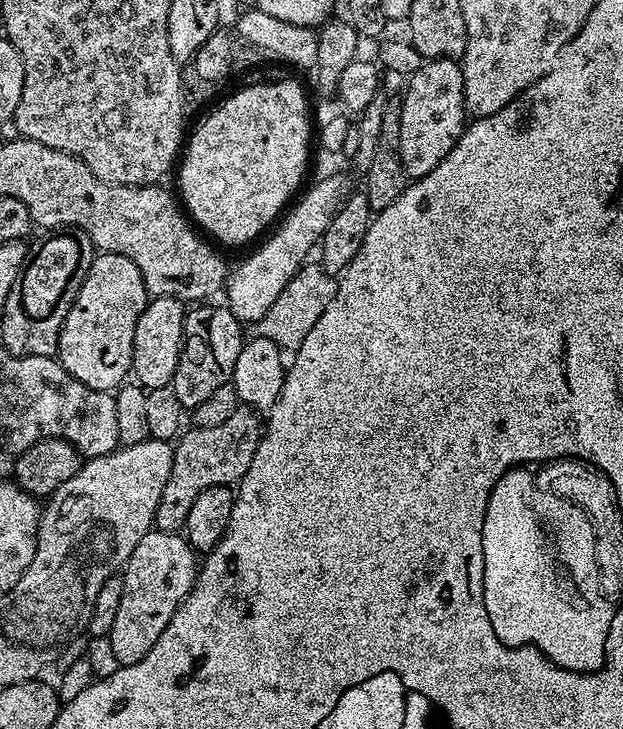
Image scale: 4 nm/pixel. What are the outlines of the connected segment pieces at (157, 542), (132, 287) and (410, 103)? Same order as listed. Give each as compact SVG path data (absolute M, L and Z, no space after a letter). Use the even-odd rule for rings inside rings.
M153 530L144 535L138 546L134 546L134 554L130 554L122 569L122 602L118 602L114 626L110 626L106 637L117 665L137 664L146 658L154 642L162 638L162 630L170 626L174 610L178 610L180 603L190 594L197 571L197 553L183 535Z
M100 252L93 255L92 265L62 322L60 341L56 347L60 365L78 382L90 386L90 390L112 392L121 387L129 379L132 370L132 351L134 350L134 326L138 326L138 318L147 306L150 297L142 282L142 270L130 262L130 258L122 258L122 254Z
M425 59L406 84L408 89L400 100L400 161L405 177L415 178L430 174L464 133L464 83L457 61Z

